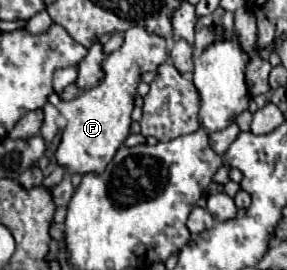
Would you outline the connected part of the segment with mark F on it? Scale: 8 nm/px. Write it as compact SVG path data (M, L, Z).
M133 27L125 31L125 43L119 51L113 51L103 61L105 77L103 81L83 91L69 103L61 103L59 111L67 119L65 129L61 131L61 143L57 147L57 163L67 173L87 175L87 173L103 173L109 161L115 157L119 145L129 135L131 111L135 101L135 87L139 83L139 75L145 71L155 71L165 61L165 39L157 35L149 35L143 27Z

